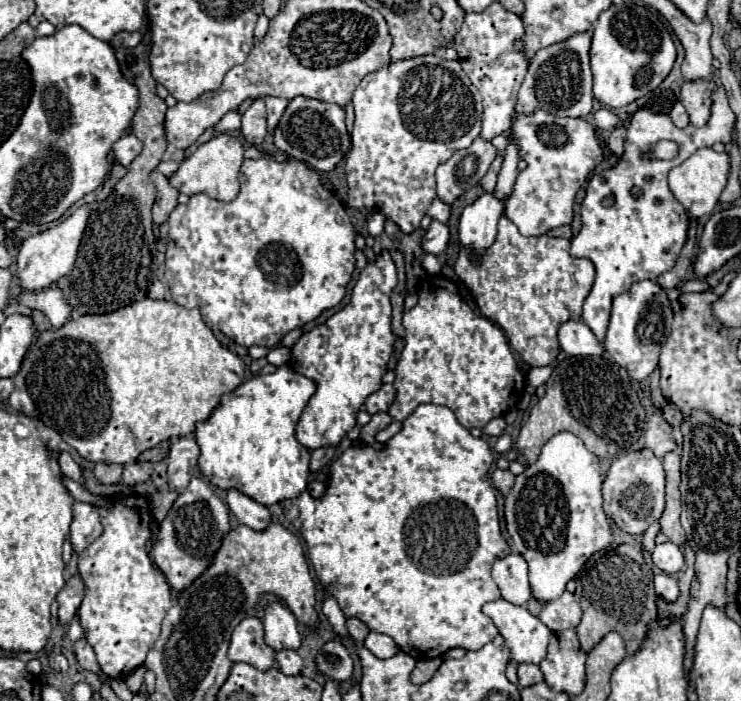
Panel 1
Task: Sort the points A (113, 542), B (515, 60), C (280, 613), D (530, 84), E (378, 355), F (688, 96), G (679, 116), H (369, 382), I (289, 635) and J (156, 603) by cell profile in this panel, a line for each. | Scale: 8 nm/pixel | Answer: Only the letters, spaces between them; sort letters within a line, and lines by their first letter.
A J
B
C I
D
E H
F
G

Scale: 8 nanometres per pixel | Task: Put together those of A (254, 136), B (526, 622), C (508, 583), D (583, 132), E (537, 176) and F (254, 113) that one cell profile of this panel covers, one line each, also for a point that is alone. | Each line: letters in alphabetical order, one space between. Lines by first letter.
A F
B
C
D E

